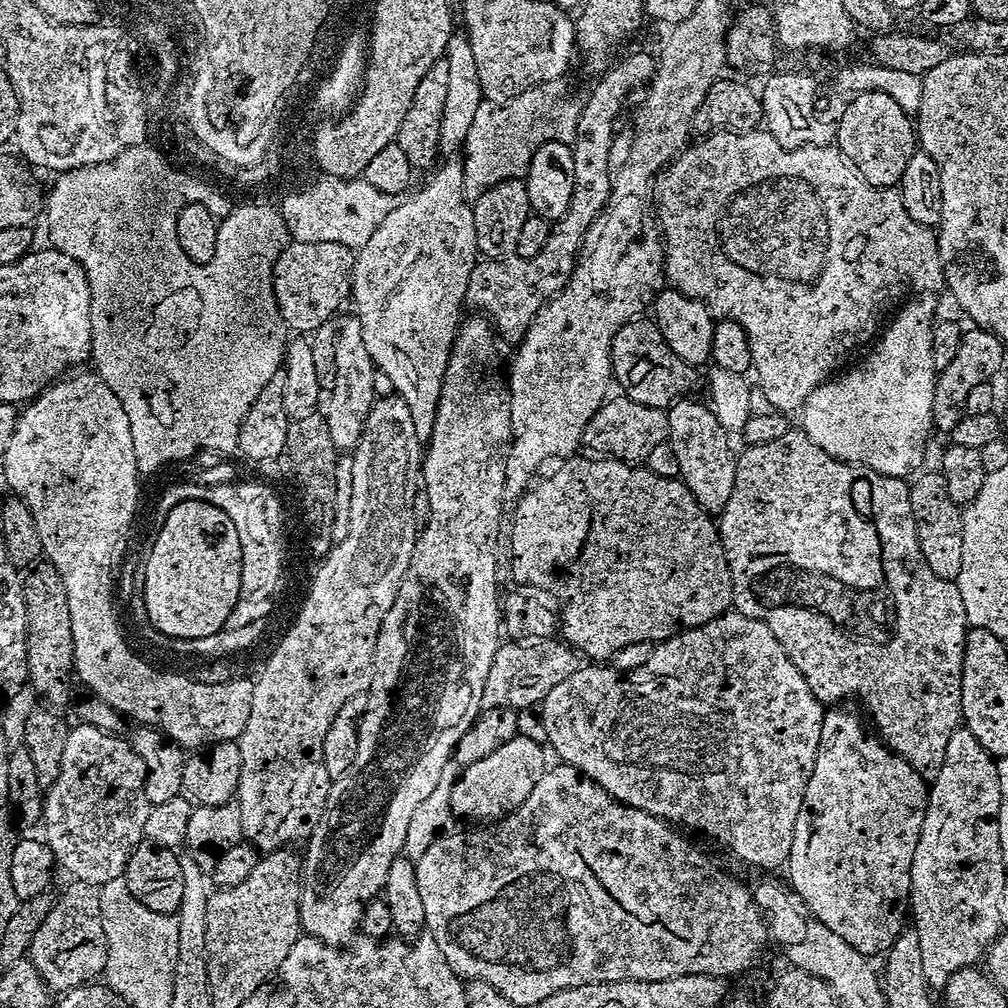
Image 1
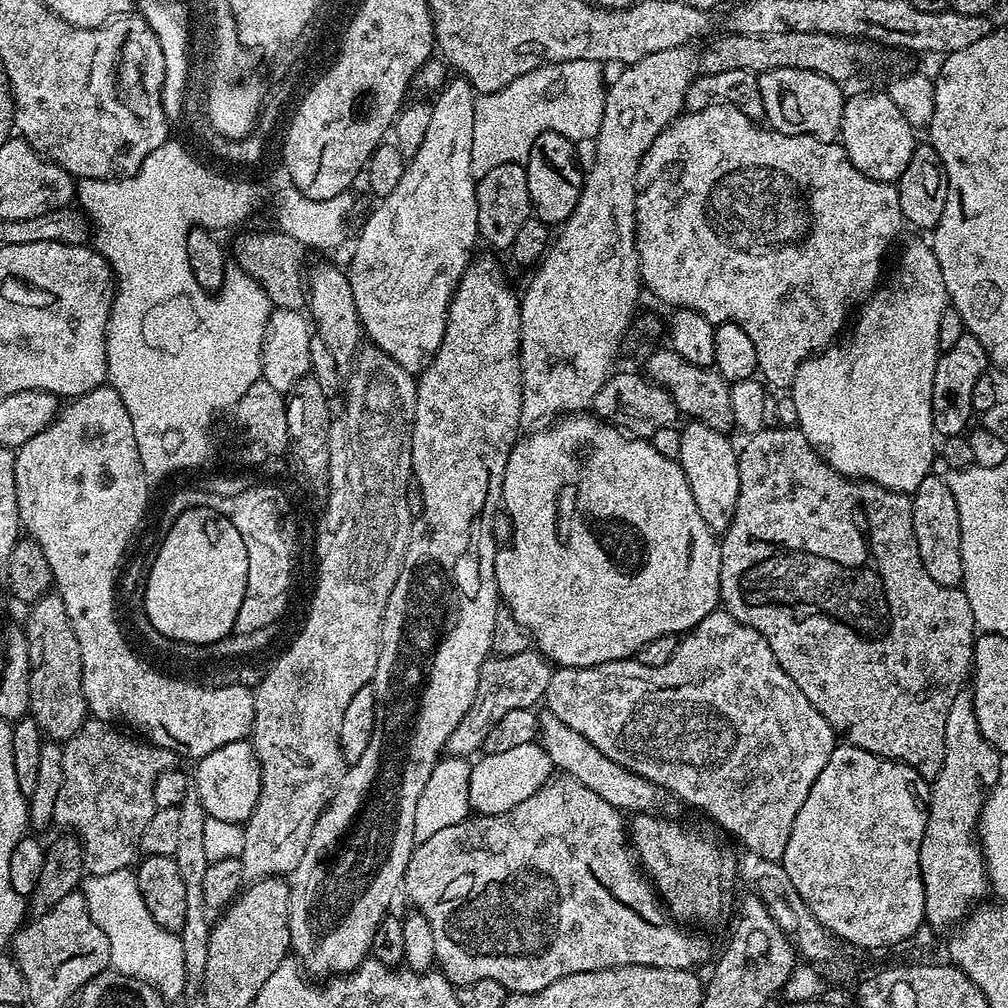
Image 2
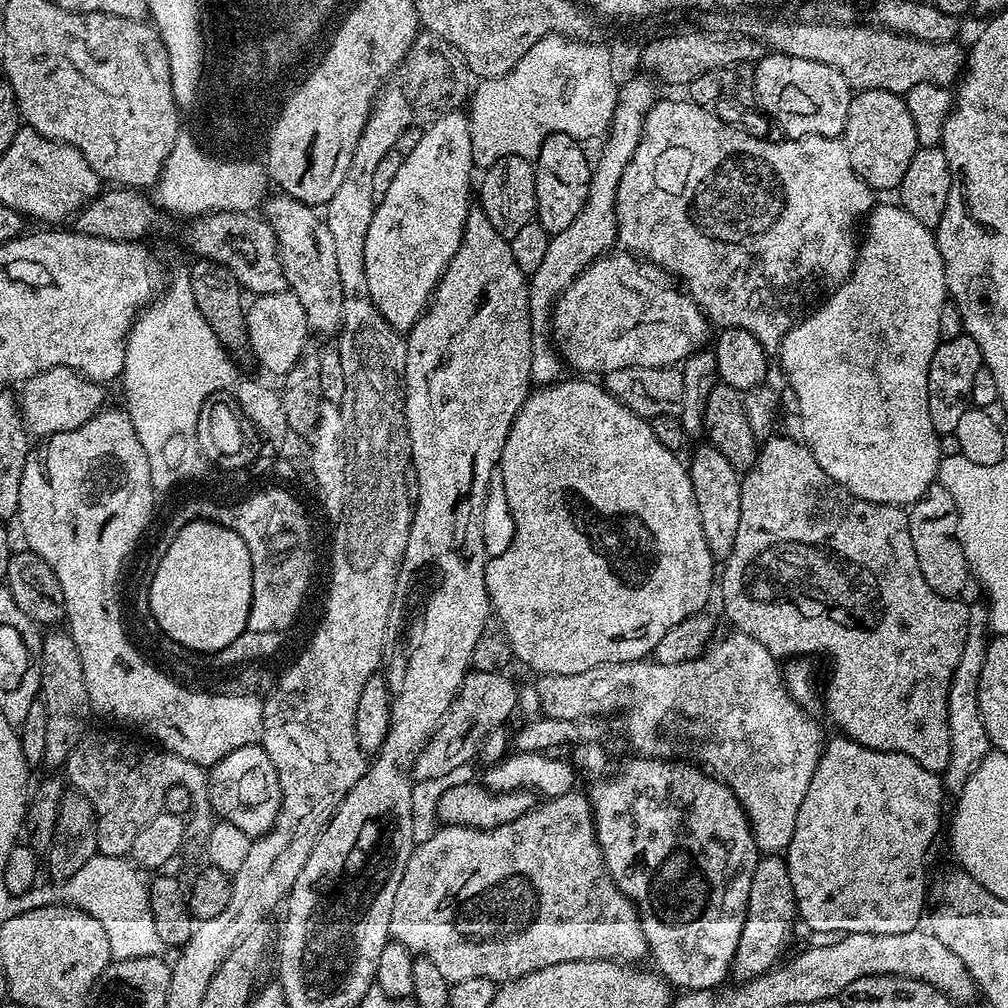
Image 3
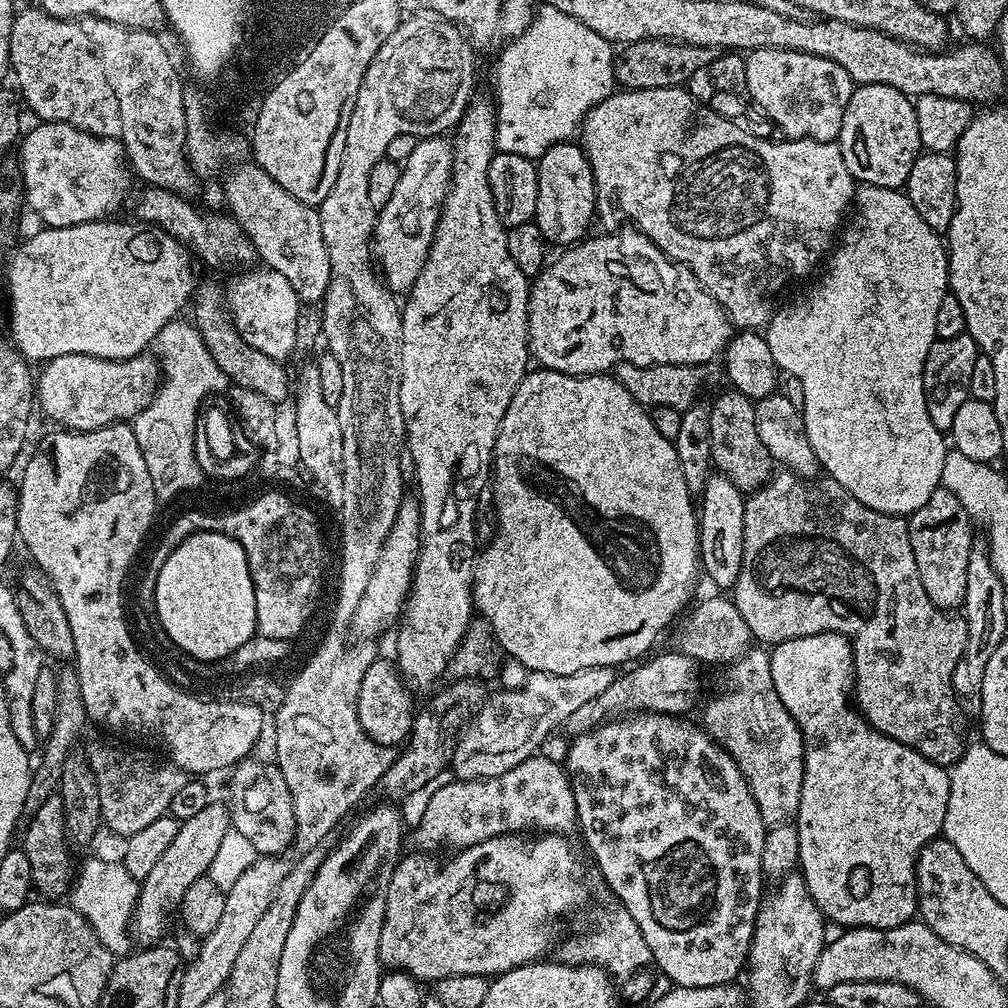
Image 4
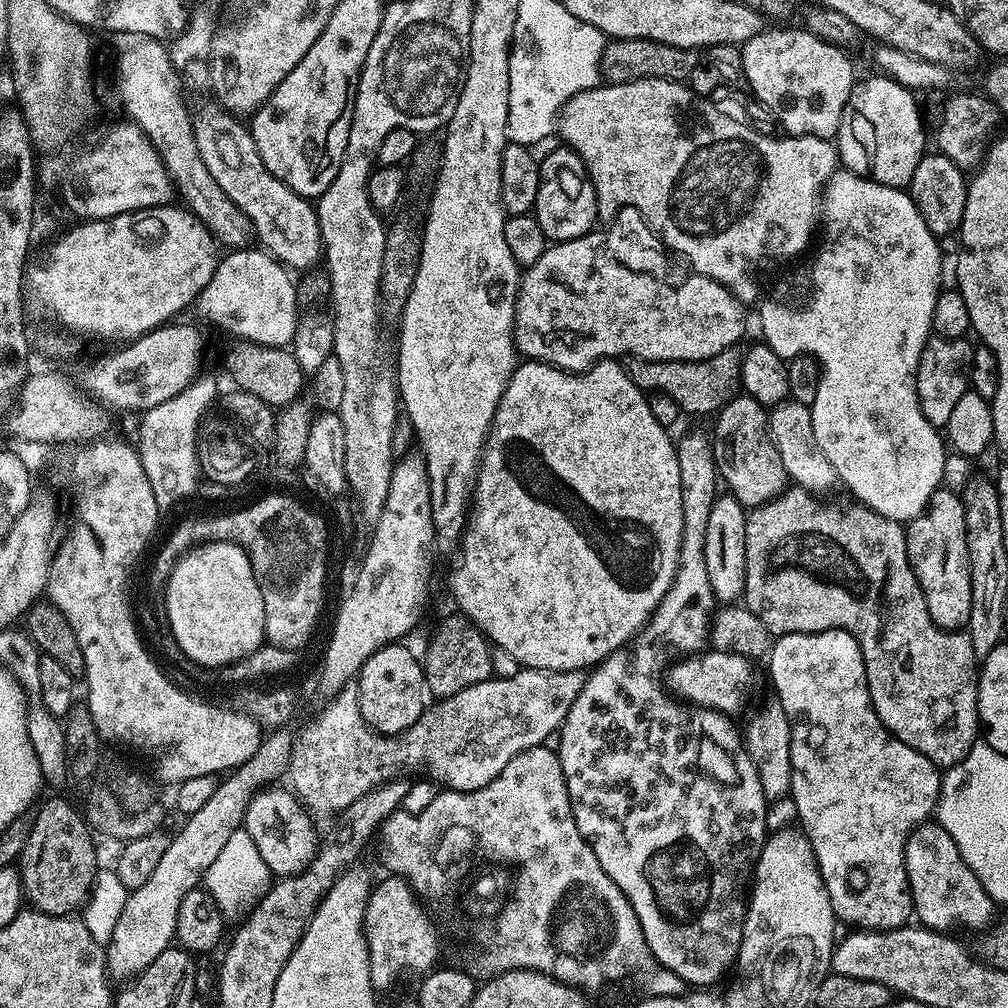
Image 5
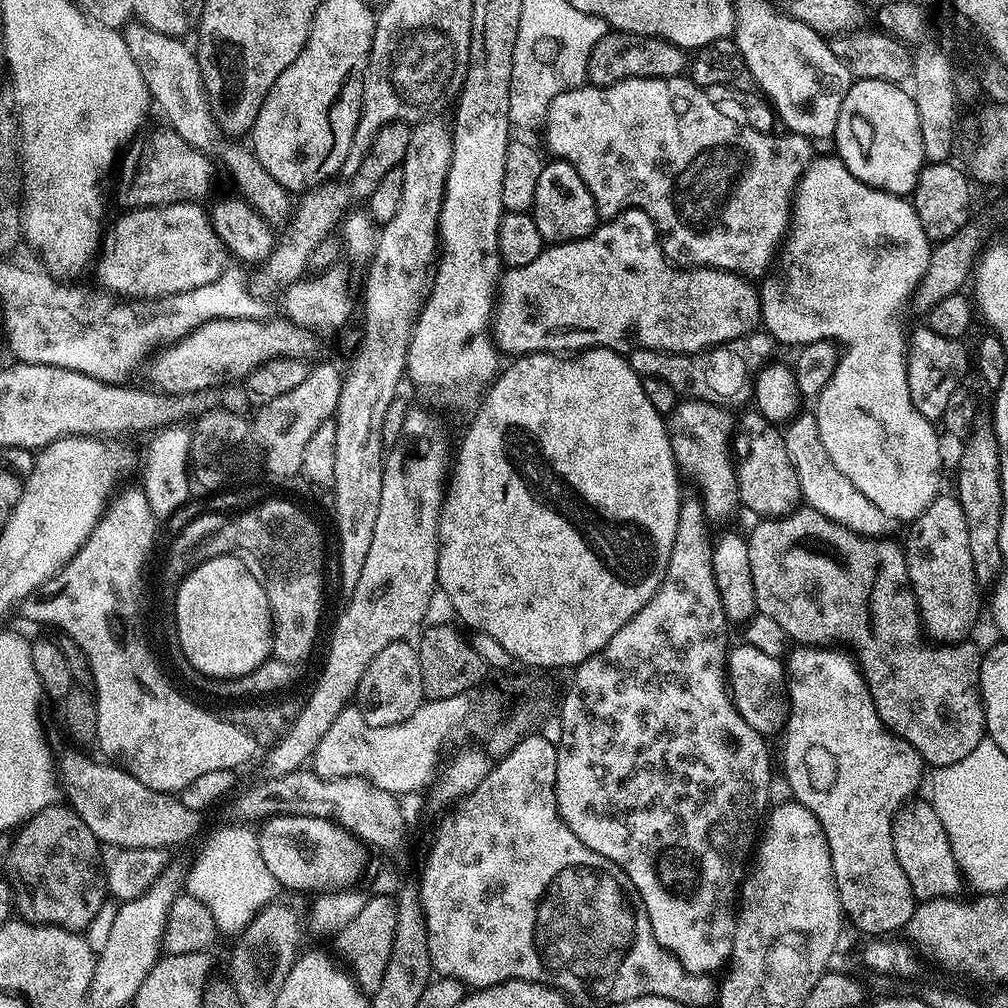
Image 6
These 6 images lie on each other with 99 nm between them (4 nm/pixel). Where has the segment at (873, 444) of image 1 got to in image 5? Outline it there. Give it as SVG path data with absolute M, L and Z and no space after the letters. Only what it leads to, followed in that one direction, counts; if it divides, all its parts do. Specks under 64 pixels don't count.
M837 170L826 181L822 189L822 232L820 249L813 254L812 260L800 264L789 276L784 276L768 292L768 297L760 304L760 332L763 343L774 350L784 361L789 362L795 356L804 353L819 360L820 382L811 405L814 422L814 438L818 438L818 446L822 446L822 454L826 454L830 466L834 466L837 481L844 485L848 481L848 392L913 392L916 389L916 371L920 355L932 330L932 315L936 296L942 290L940 284L940 244L941 241L930 230L926 230L926 222L922 222L922 214L918 214L918 206L914 206L911 195L907 191L882 186L865 176L859 176L847 170Z

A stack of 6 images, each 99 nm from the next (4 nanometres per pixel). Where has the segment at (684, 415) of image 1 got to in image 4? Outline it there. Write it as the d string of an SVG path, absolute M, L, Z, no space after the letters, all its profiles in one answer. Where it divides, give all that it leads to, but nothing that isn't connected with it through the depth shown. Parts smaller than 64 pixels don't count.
M719 474L709 475L706 486L698 497L700 567L703 575L708 575L720 590L731 589L738 578L738 570L742 570L742 546L746 526L745 499L745 493L741 492L738 486L734 486L730 478Z

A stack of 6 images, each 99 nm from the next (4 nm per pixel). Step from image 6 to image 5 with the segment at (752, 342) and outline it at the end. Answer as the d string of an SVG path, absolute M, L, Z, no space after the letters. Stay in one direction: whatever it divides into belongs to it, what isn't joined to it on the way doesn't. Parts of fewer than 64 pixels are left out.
M734 347L722 350L722 354L714 354L714 358L706 358L705 360L643 360L642 358L633 356L627 361L626 367L628 377L640 388L643 388L645 393L661 392L670 398L674 398L674 402L678 402L681 413L688 414L688 412L693 412L696 416L704 416L707 412L709 412L709 414L719 412L720 409L725 408L735 396L741 395L741 361L741 349Z

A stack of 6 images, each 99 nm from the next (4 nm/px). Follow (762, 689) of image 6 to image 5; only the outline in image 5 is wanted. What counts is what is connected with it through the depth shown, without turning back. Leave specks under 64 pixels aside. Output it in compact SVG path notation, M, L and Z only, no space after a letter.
M711 649L705 651L702 655L693 654L677 661L667 671L666 684L674 696L687 703L691 703L697 707L713 708L718 712L723 712L727 716L735 716L734 714L743 708L748 693L753 690L756 684L753 664L755 663L749 657L736 655L733 652Z

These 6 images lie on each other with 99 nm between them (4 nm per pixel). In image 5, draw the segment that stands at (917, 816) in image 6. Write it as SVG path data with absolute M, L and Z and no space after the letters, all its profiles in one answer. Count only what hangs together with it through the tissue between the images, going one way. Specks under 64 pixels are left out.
M921 822L916 825L904 847L904 861L912 891L914 916L923 927L952 930L948 928L955 924L966 924L976 928L984 923L987 925L993 919L994 901L990 894L986 894L982 882L978 882L974 870L966 866L962 854L958 854L954 838L946 834L939 822Z

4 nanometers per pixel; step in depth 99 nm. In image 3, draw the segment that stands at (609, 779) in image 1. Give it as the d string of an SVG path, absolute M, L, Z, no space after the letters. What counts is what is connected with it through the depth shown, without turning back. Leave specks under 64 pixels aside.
M729 633L709 644L698 658L681 664L658 664L647 659L603 664L582 670L582 674L541 675L535 685L541 695L543 715L559 720L600 718L603 712L615 708L625 710L630 700L636 700L640 716L664 716L680 704L684 692L696 692L696 688L712 688L708 692L712 700L716 696L720 700L740 700L744 712L748 712L748 732L752 732L760 752L728 752L728 760L716 764L715 775L740 799L752 824L756 847L764 854L780 854L792 840L794 822L798 822L802 798L810 790L810 778L814 778L826 736L788 692L777 657L746 633Z

